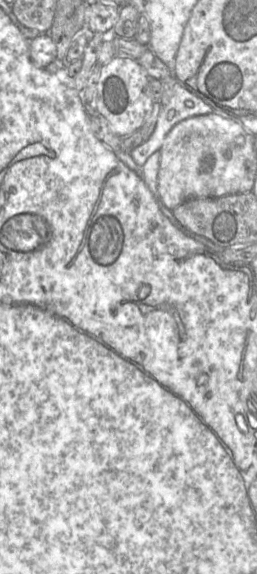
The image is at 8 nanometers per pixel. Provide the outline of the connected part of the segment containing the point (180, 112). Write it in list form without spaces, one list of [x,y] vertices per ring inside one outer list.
[[[175,76],[160,81],[163,83],[163,94],[156,127],[149,139],[130,152],[139,166],[143,166],[153,153],[160,150],[165,137],[177,123],[213,112],[211,106],[189,91]]]

